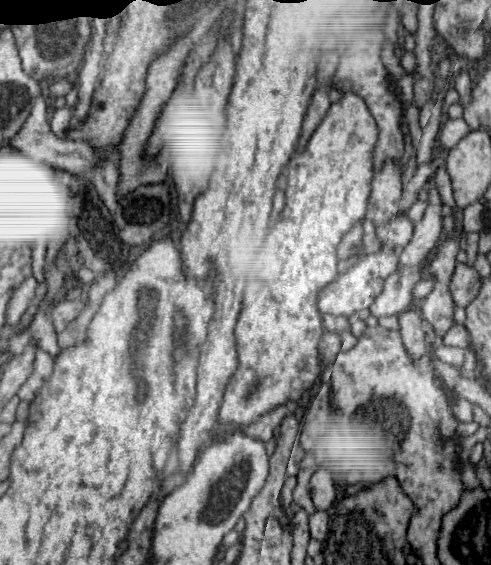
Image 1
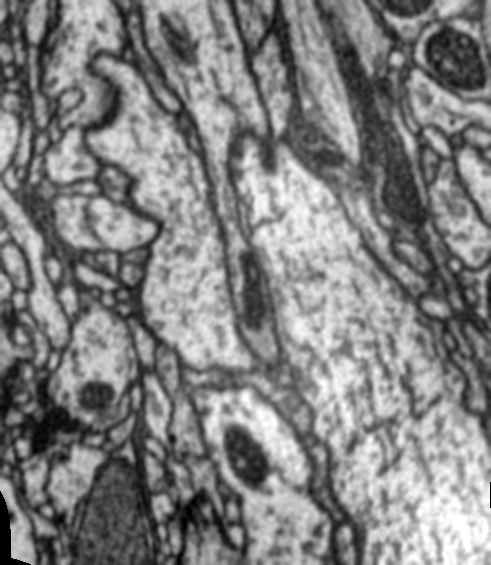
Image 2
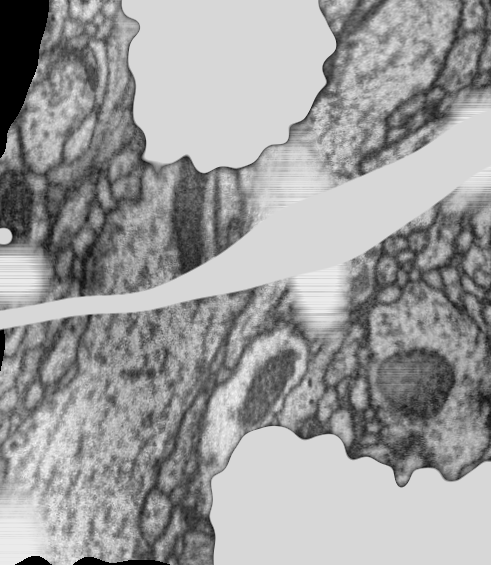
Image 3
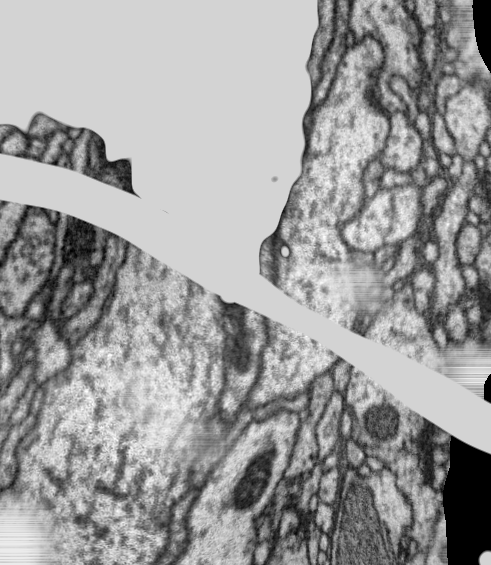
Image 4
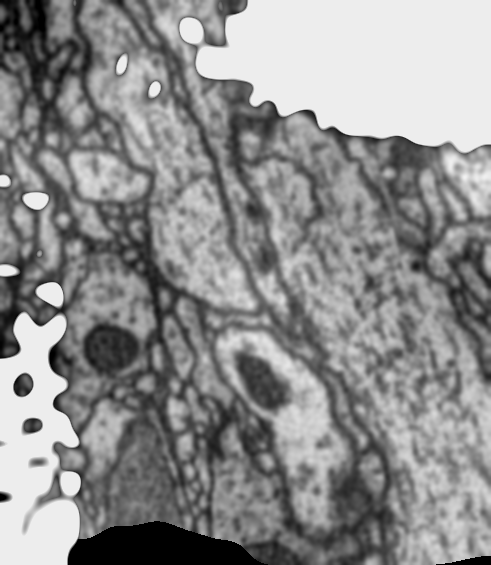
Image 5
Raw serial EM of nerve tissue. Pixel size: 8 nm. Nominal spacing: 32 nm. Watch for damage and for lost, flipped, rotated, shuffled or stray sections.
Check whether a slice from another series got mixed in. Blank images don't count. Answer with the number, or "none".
none

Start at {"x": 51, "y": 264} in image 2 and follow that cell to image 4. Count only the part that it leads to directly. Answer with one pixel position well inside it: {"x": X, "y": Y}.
{"x": 430, "y": 252}

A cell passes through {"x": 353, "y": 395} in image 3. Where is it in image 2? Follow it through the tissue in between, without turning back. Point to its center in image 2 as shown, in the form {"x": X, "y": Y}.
{"x": 136, "y": 395}

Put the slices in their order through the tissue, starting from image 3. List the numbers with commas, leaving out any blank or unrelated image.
3, 1, 5, 4, 2

